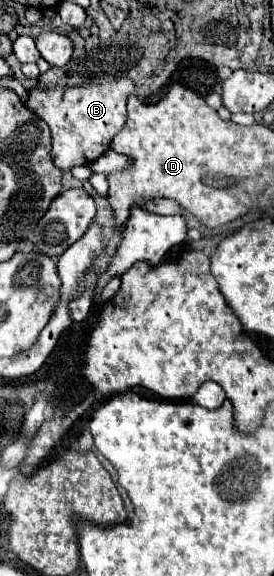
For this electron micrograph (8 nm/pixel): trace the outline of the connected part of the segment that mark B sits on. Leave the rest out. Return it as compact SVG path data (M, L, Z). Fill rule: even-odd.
M131 79L109 81L101 85L81 85L81 87L47 87L35 85L29 93L27 107L39 115L51 129L51 157L59 169L73 169L77 165L91 165L110 149L113 135L125 123L125 103L133 93Z

